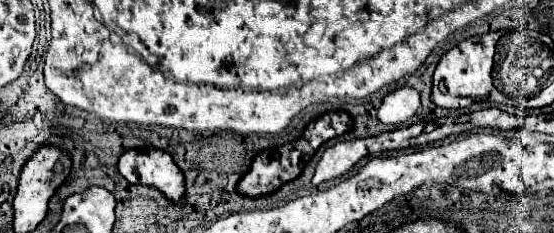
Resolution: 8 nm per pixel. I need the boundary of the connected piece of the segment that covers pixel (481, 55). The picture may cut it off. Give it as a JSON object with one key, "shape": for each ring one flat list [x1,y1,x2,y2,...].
{"shape":[[501,31,469,37,441,57,441,61,433,73,431,99,435,105,445,107,445,109,461,109,461,107,469,107,473,101,483,99,483,97,489,97,499,103,507,101,507,97,503,97,499,93,499,89,495,89,495,81,493,81,495,45,497,45,499,37,501,37]]}

